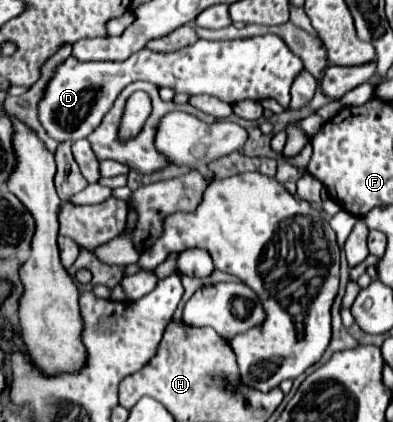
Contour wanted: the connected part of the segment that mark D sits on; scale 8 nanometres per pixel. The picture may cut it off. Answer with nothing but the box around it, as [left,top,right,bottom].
[38,34,302,142]

